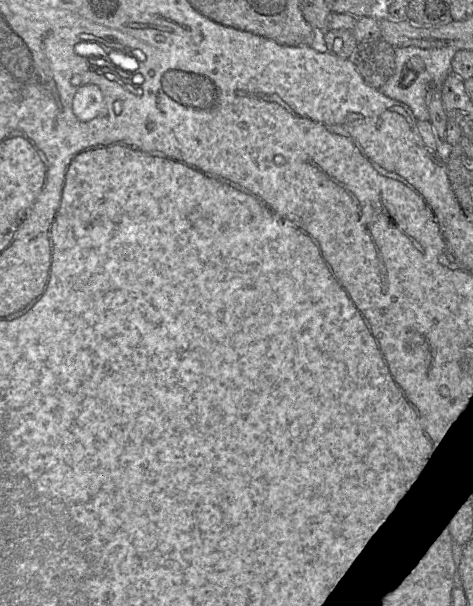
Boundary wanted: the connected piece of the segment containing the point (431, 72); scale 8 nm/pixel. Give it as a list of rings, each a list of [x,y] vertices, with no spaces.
[[[411,46],[395,48],[394,73],[378,91],[391,99],[406,104],[417,120],[429,121],[430,115],[426,105],[426,96],[430,91],[441,93],[444,81],[452,73],[451,62],[457,50],[451,47],[422,49]]]

